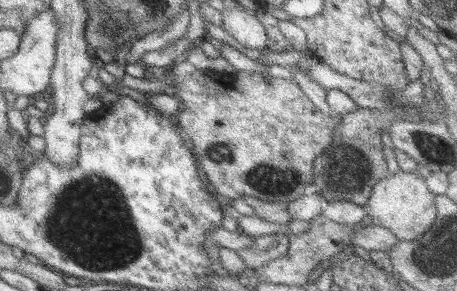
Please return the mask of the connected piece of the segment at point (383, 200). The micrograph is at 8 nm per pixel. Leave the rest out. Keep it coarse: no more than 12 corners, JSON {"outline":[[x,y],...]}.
{"outline":[[417,171],[371,187],[364,210],[395,240],[435,222],[436,195]]}

